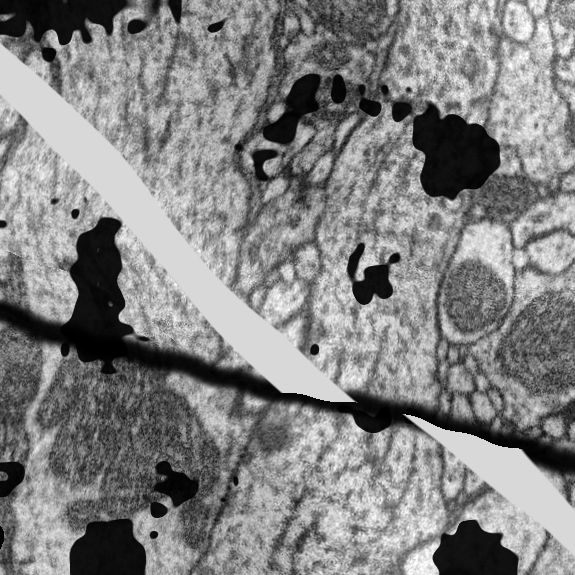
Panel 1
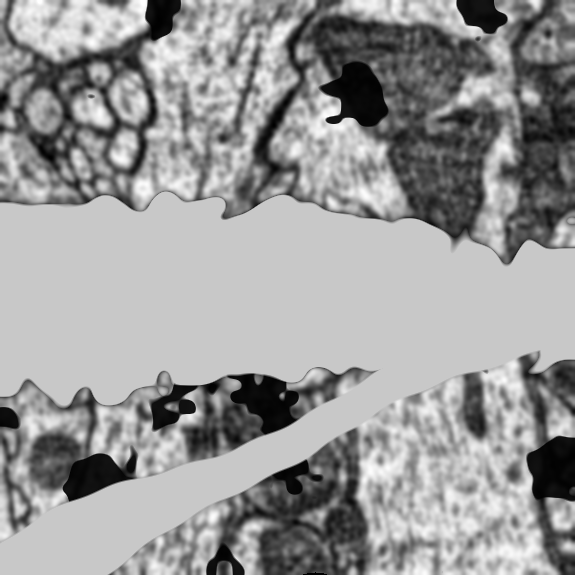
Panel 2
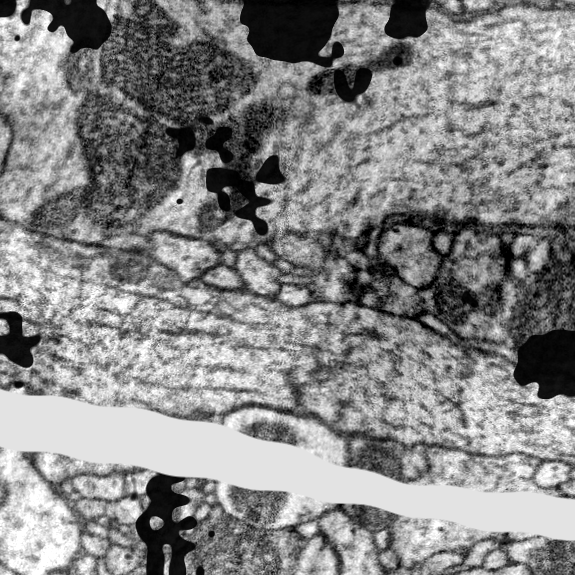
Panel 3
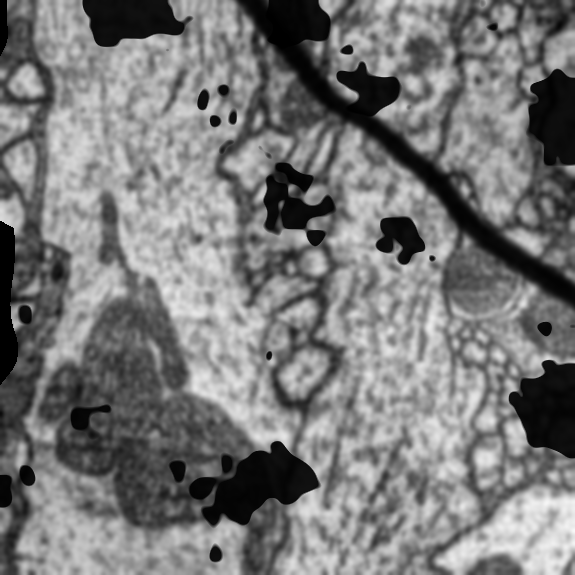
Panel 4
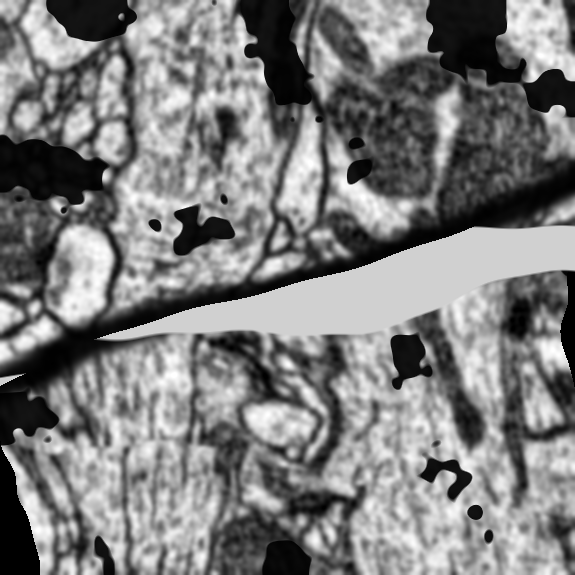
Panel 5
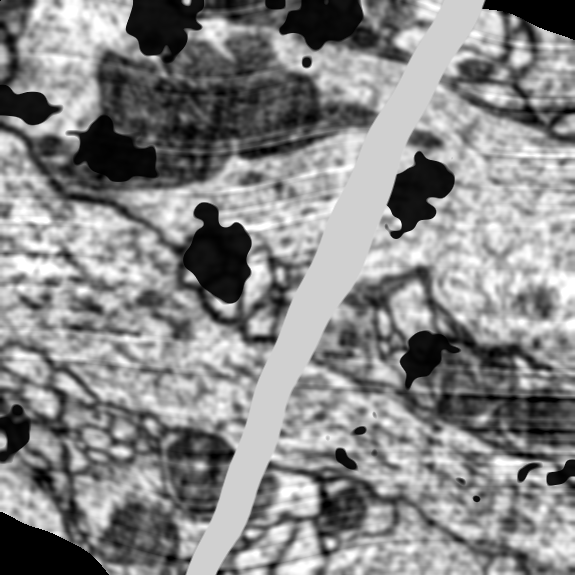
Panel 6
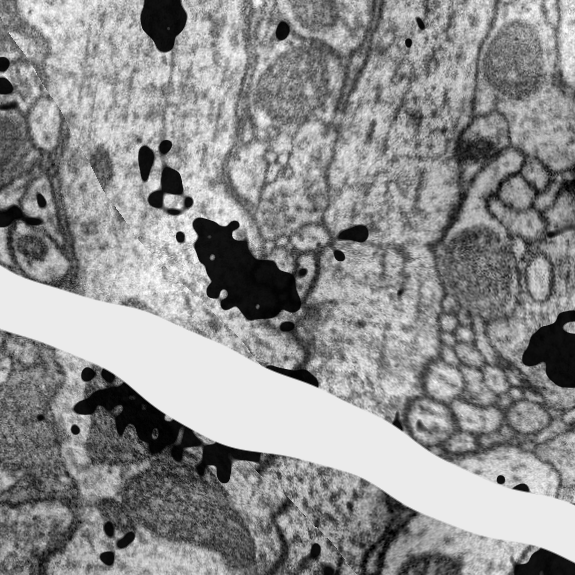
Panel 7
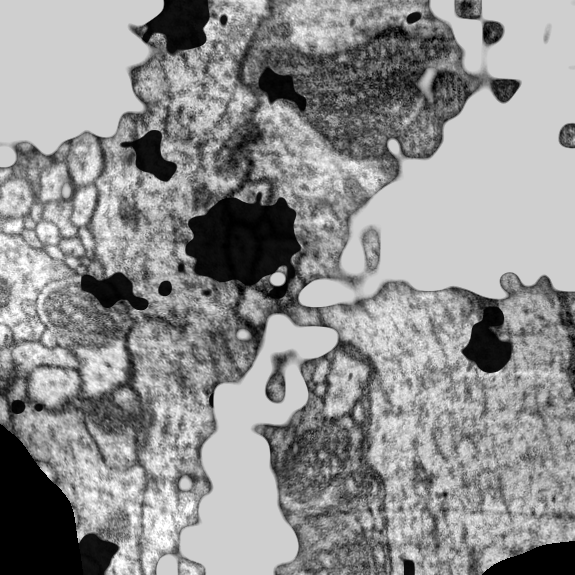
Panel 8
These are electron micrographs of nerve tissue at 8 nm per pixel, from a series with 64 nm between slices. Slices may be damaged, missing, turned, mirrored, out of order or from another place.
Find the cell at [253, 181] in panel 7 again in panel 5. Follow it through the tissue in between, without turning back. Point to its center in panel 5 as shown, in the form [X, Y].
[283, 422]

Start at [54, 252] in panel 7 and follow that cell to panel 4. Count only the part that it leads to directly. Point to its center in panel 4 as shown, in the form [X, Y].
[5, 205]

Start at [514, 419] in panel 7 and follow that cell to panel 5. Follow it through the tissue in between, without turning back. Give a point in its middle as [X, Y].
[26, 116]

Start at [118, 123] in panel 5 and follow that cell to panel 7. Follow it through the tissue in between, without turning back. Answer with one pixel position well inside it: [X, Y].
[444, 384]

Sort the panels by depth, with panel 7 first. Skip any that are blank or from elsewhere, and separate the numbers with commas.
7, 2, 8, 6, 4, 1, 3, 5

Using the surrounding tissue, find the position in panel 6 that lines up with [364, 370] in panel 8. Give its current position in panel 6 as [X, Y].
[412, 283]

